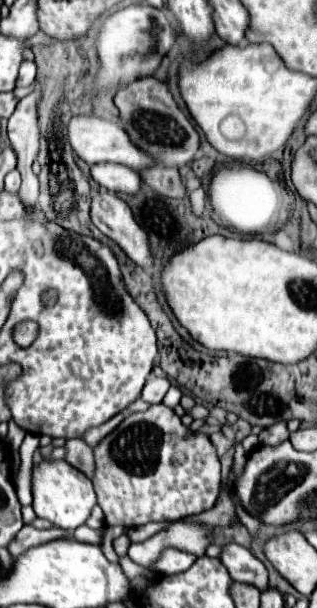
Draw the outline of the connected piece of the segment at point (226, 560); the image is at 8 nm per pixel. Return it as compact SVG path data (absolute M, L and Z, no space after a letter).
M234 543L226 545L220 559L234 581L254 585L260 591L268 589L268 569L246 547L238 547Z

